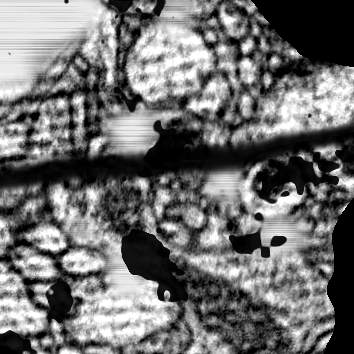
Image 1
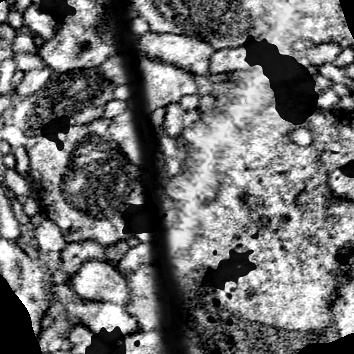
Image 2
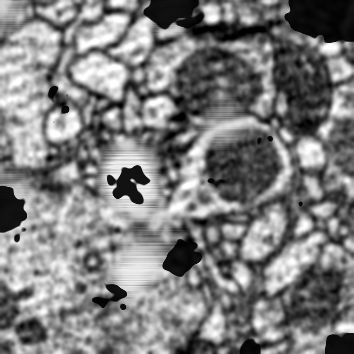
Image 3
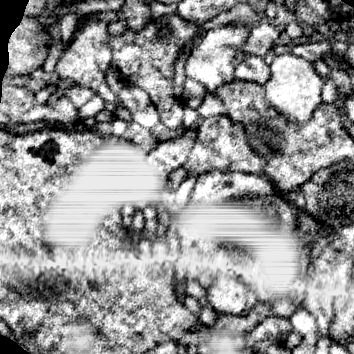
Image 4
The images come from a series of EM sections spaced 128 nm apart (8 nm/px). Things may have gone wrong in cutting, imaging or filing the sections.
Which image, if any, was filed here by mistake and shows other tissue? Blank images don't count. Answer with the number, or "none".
1

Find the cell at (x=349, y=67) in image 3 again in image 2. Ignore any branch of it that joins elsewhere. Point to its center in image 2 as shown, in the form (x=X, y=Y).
(x=34, y=79)

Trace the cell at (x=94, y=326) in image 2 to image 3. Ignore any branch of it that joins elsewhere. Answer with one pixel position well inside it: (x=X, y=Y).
(x=100, y=36)

